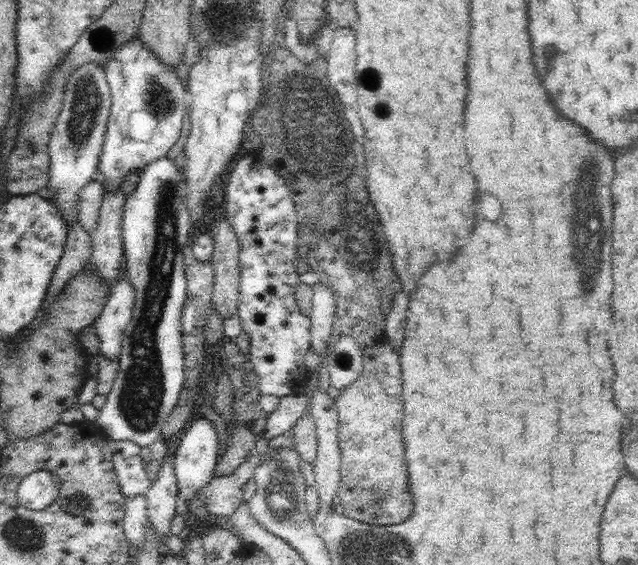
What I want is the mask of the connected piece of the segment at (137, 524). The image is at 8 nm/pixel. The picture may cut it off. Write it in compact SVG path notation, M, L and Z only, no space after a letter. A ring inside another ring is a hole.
M146 495L129 497L125 502L124 530L125 537L129 544L134 544L137 549L143 549L145 533L151 527L147 516Z

